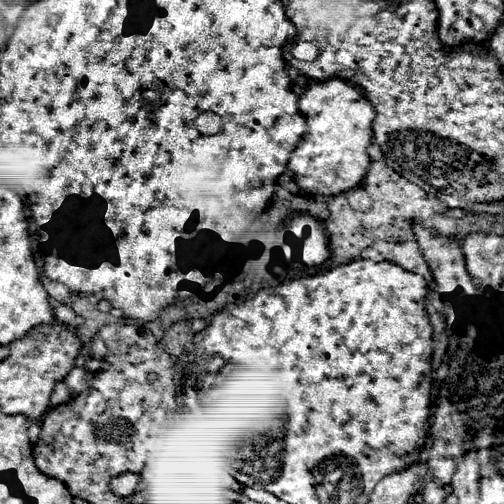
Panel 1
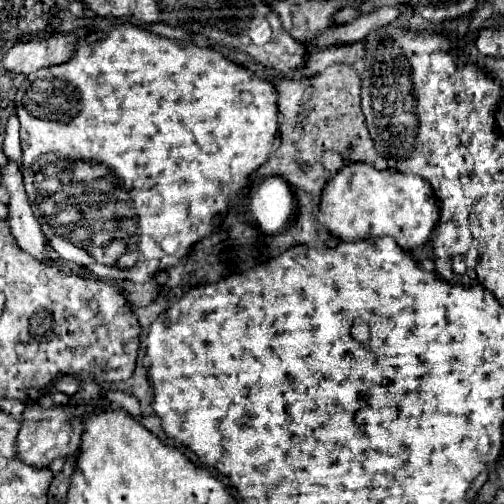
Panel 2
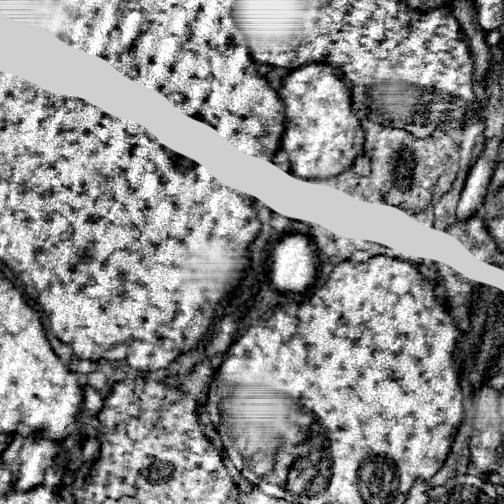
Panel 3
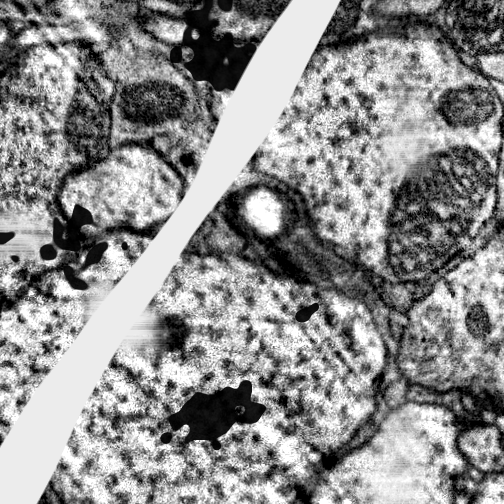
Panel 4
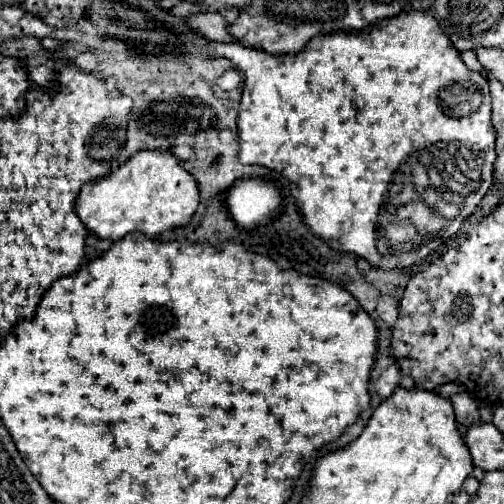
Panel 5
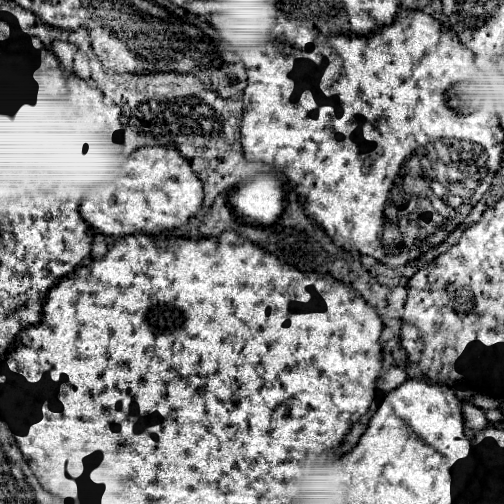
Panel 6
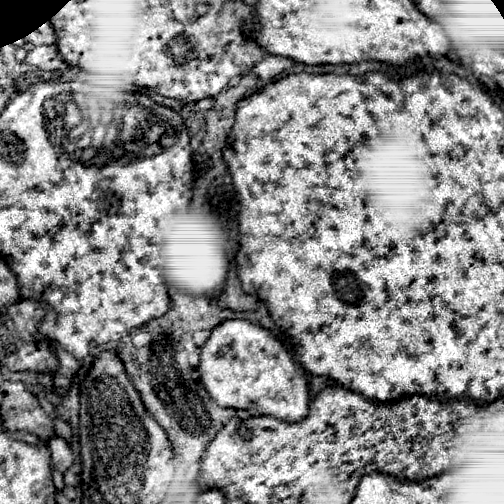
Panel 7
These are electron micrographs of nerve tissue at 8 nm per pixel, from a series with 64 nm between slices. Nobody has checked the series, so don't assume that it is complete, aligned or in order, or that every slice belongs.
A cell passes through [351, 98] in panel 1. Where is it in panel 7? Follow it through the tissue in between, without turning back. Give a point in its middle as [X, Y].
[242, 364]

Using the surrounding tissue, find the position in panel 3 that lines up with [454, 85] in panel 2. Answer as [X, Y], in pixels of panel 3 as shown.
[447, 46]

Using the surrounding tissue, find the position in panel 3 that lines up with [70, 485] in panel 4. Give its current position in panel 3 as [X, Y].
[65, 4]

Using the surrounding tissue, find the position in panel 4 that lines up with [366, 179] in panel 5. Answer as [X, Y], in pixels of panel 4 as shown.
[381, 188]

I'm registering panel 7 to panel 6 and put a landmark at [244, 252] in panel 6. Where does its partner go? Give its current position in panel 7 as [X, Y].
[256, 259]

